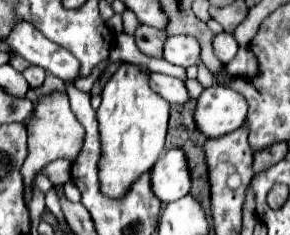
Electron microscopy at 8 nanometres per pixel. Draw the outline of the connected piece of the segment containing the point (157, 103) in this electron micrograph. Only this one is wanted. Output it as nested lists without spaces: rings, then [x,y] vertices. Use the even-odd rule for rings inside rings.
[[[121,63],[119,69],[109,77],[109,81],[103,87],[103,101],[97,109],[97,119],[99,119],[99,131],[101,131],[101,147],[103,155],[99,161],[99,173],[101,173],[101,191],[109,197],[123,197],[129,185],[145,171],[149,171],[159,155],[163,153],[165,145],[165,133],[167,133],[167,123],[169,123],[169,101],[165,101],[161,95],[157,95],[149,87],[149,69],[143,65],[135,63]]]

